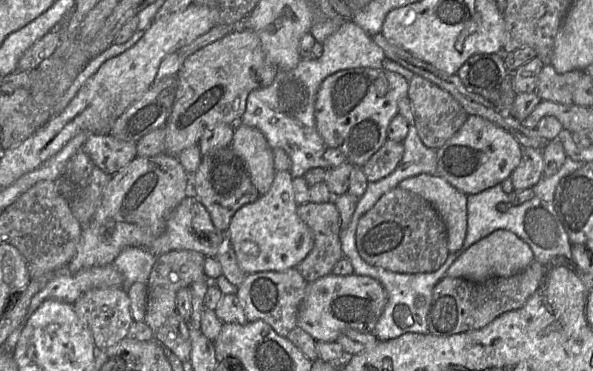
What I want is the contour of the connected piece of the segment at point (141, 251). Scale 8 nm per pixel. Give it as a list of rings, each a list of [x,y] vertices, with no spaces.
[[[144,247],[125,248],[113,262],[124,277],[122,287],[128,292],[134,283],[147,284],[157,259]]]

